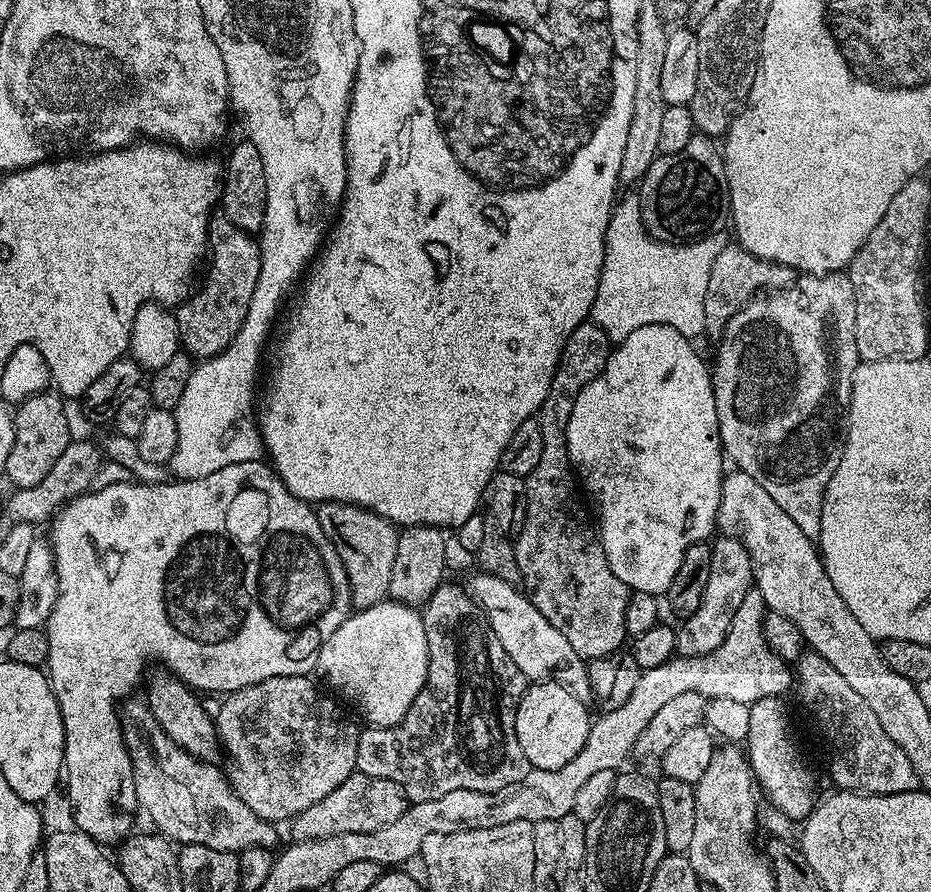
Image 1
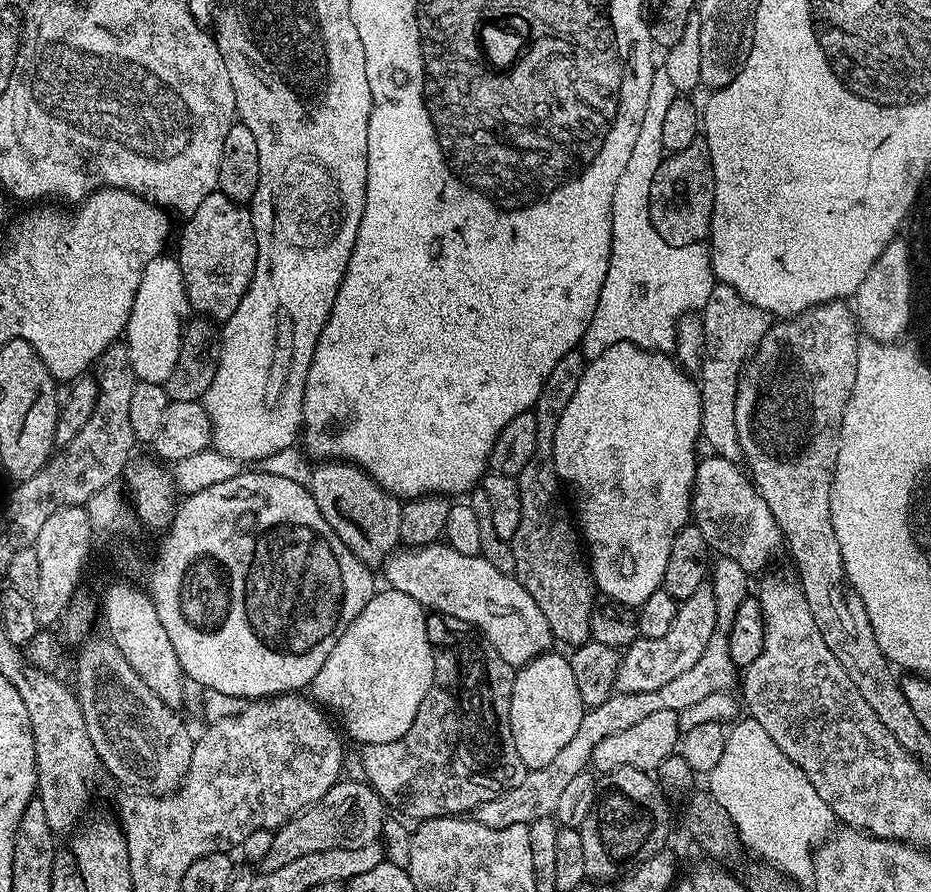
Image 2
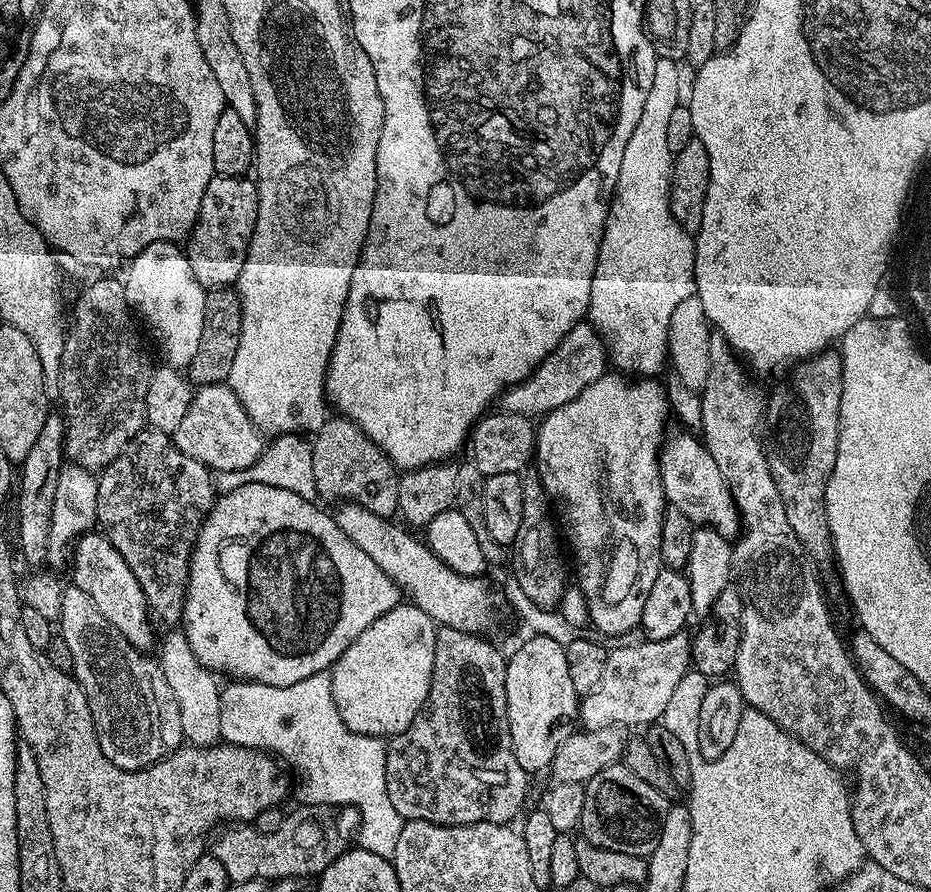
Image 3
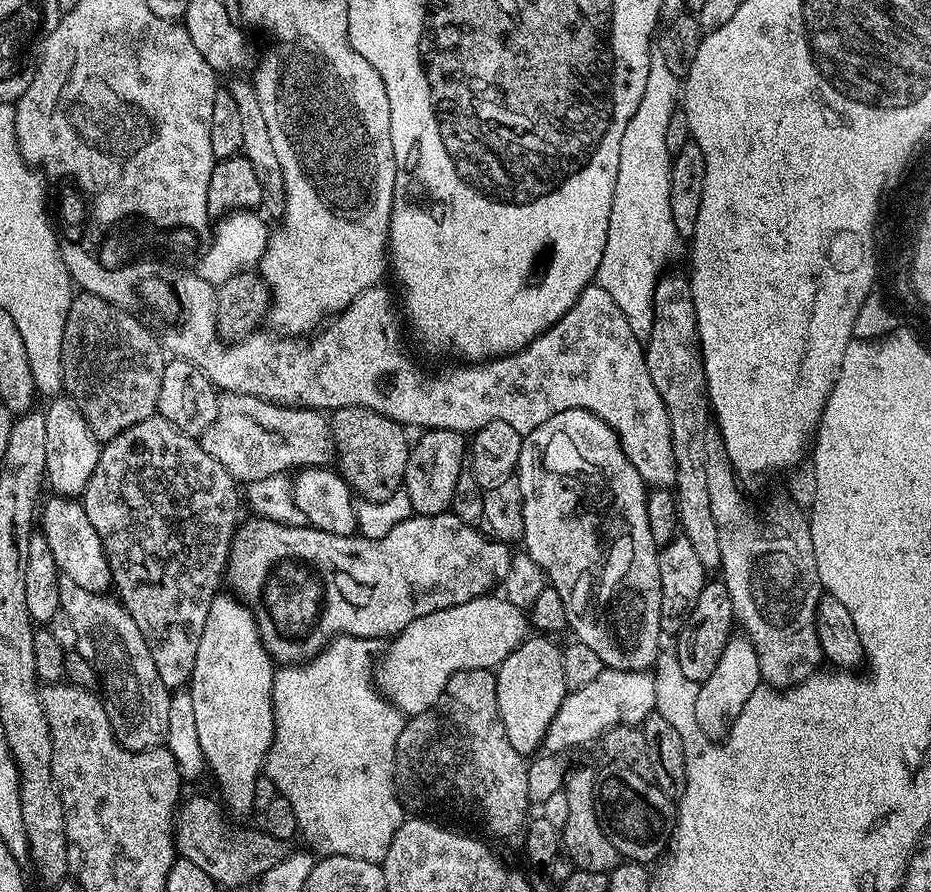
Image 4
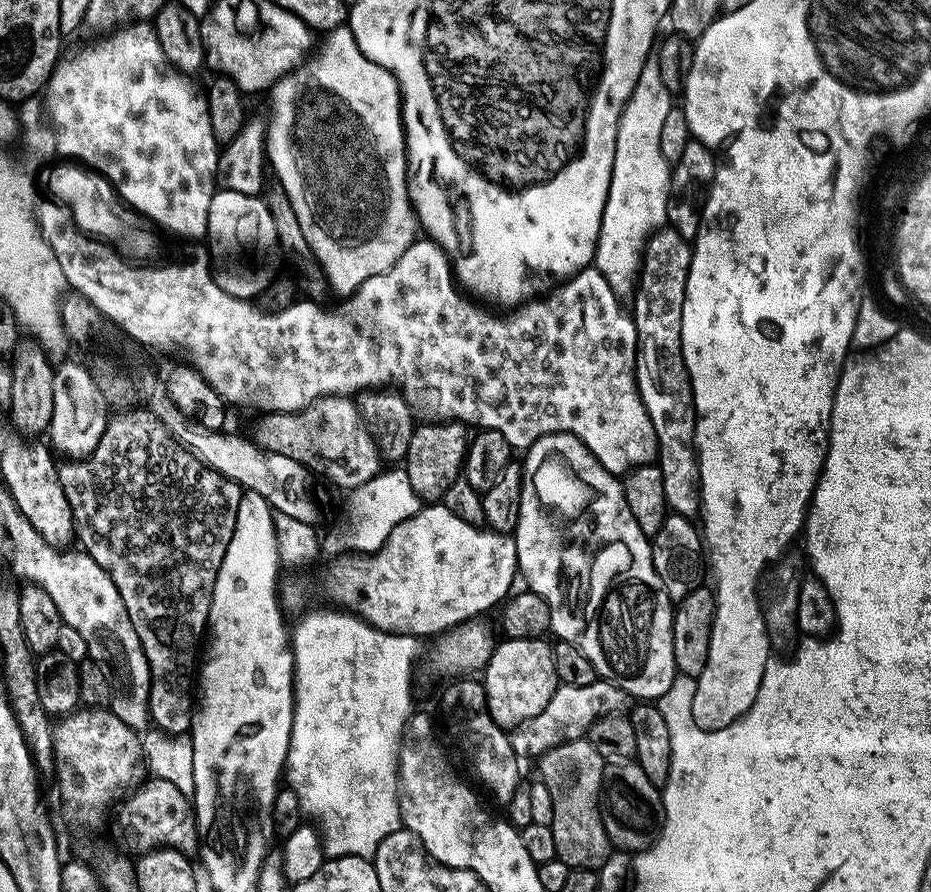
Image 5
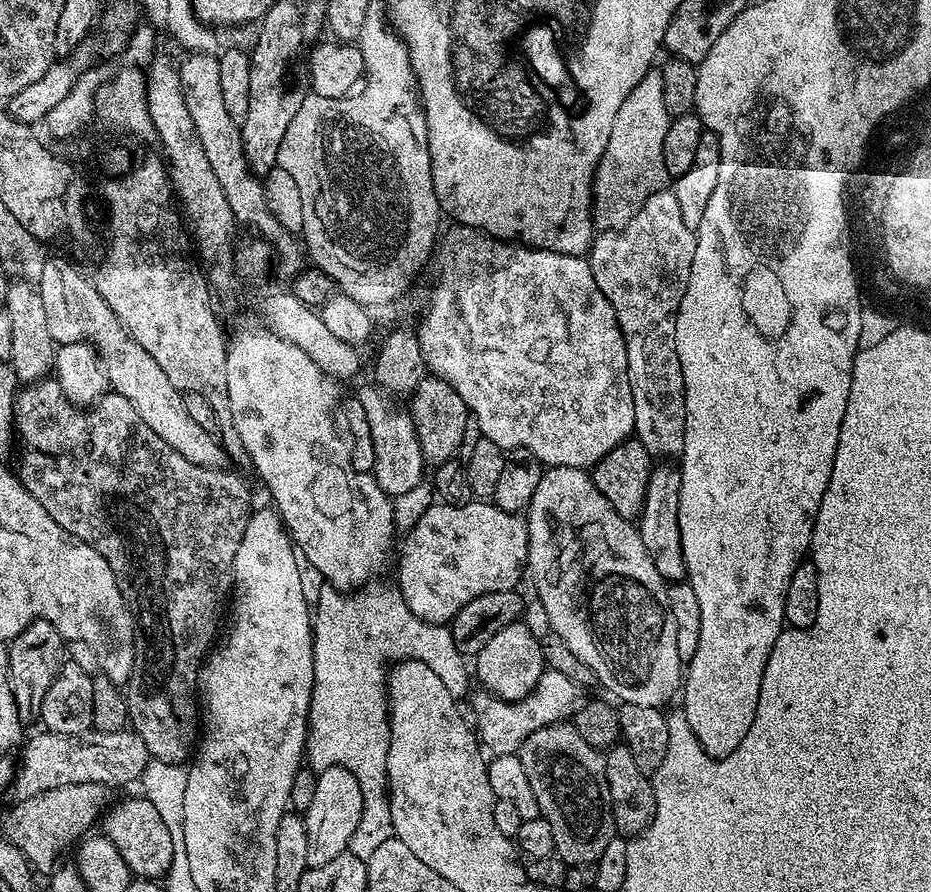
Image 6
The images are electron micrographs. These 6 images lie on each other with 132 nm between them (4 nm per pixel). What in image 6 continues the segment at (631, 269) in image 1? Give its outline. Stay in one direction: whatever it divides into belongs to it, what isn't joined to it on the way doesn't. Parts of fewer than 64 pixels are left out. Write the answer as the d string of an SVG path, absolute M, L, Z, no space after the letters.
M653 66L649 68L646 74L642 74L642 82L638 82L638 86L634 86L634 90L630 90L630 94L626 94L626 102L622 102L622 106L618 109L618 115L614 118L614 126L610 129L610 140L606 142L606 150L596 167L596 175L592 177L592 222L597 229L615 230L626 226L626 222L630 222L630 218L634 218L636 211L644 205L646 198L650 198L655 192L663 192L669 187L670 179L662 158L662 144L666 137L669 121L670 117L666 110L666 101L664 101L662 95L662 74L660 73L659 67Z

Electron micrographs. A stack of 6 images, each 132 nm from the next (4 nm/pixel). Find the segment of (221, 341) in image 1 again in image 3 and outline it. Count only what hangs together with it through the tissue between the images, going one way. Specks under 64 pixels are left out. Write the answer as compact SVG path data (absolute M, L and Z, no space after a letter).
M247 175L222 176L210 178L210 186L206 186L206 194L202 194L202 206L198 210L196 225L192 227L186 240L186 255L193 277L205 288L227 288L235 285L242 274L242 266L248 257L250 238L254 234L254 226L258 222L258 190L255 179Z

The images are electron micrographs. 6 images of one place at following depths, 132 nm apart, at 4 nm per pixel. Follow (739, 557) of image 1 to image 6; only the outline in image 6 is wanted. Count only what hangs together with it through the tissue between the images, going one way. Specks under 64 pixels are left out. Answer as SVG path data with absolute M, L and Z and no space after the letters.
M553 668L545 670L542 678L538 678L534 690L521 700L507 701L493 696L490 692L473 691L470 701L472 700L471 719L474 721L474 731L481 745L492 756L510 756L519 753L520 747L526 742L526 738L530 738L530 734L534 734L534 730L542 730L551 724L567 721L578 707L580 692L582 692L581 685L566 678L566 674L558 674L558 670Z

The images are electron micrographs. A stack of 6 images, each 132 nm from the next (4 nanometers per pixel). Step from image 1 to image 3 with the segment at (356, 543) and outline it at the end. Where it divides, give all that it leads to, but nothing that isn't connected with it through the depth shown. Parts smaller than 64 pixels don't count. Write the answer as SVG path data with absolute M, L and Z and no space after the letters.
M339 414L333 415L314 433L310 443L313 450L314 486L321 501L352 501L385 518L397 515L401 473L391 458L354 421Z

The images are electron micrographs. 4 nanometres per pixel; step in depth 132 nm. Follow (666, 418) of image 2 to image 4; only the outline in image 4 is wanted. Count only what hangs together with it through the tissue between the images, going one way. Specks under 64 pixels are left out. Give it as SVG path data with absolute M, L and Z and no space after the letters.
M581 408L562 410L523 437L518 479L522 490L523 551L538 564L550 587L558 590L558 598L566 606L568 628L576 635L573 637L590 646L605 668L619 672L651 669L662 651L658 546L650 534L645 482L626 458L616 431L593 412Z

